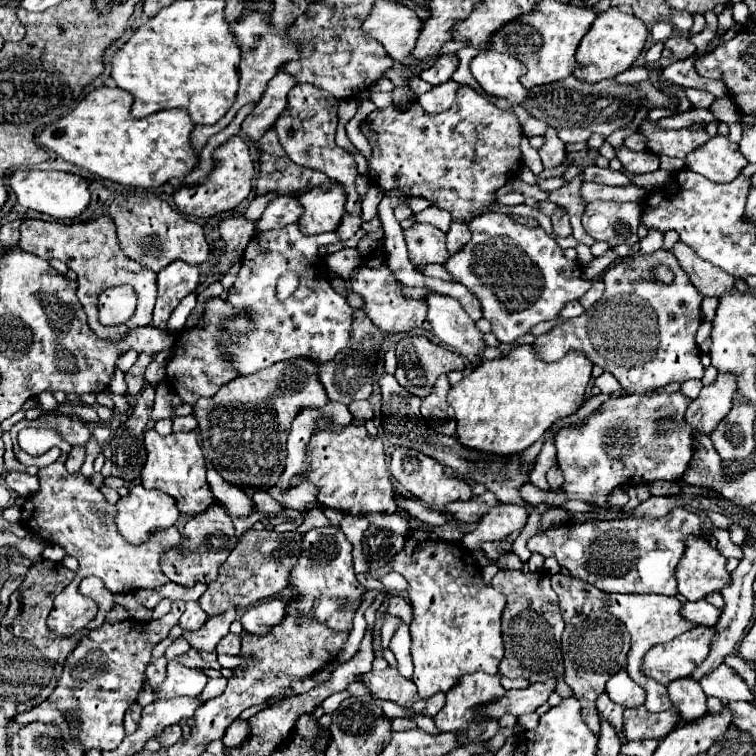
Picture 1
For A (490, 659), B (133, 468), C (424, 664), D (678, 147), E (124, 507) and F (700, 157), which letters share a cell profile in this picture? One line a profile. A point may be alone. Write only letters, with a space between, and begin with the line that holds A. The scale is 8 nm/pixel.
A C
B
D
E
F

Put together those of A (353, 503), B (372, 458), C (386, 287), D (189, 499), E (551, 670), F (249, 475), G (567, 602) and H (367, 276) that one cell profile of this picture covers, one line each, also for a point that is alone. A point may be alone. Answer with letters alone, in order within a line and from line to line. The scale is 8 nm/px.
A B
C H
D
E
F
G

